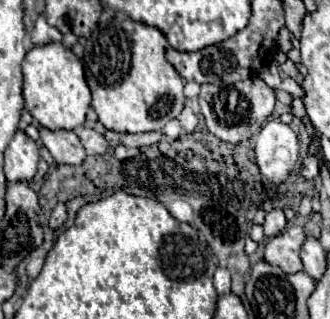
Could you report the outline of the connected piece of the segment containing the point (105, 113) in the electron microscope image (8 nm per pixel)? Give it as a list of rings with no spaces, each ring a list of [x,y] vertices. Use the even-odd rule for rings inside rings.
[[[130,18],[118,22],[112,20],[108,26],[100,28],[92,38],[86,40],[84,46],[84,76],[92,92],[92,108],[98,114],[98,120],[104,124],[106,130],[114,132],[160,132],[164,124],[172,118],[178,118],[178,114],[184,108],[184,82],[178,76],[178,72],[172,68],[172,64],[166,60],[166,38],[158,28],[134,22]]]

